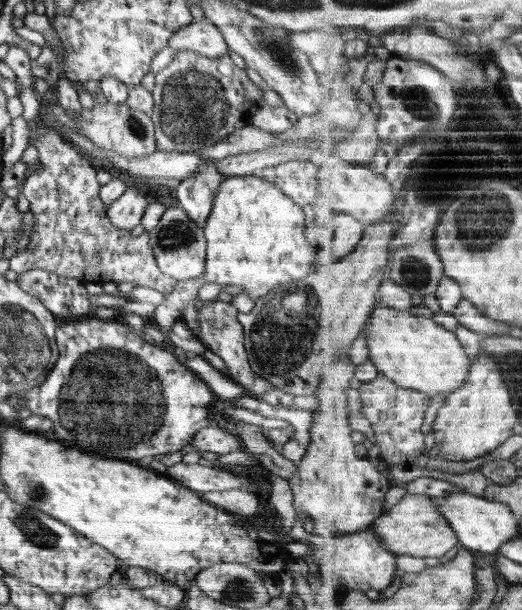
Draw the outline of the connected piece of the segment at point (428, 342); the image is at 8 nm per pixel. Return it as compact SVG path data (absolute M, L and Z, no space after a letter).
M380 304L372 315L372 323L367 328L366 336L368 336L368 344L372 348L372 361L380 367L383 374L399 382L400 386L415 388L432 396L445 394L447 398L457 390L464 388L471 378L476 358L472 358L468 354L466 346L462 344L462 340L458 338L455 330L446 328L446 326L437 322L434 317L416 316L410 311L398 310Z

